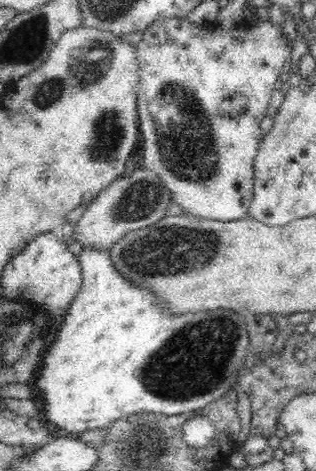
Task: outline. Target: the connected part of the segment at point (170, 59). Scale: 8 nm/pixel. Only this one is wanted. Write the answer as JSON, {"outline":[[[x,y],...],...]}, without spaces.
{"outline":[[[169,17],[167,19],[155,21],[146,31],[142,32],[142,40],[136,46],[136,62],[138,63],[139,84],[137,86],[137,114],[141,122],[141,132],[143,132],[144,165],[147,170],[159,177],[165,188],[171,193],[173,203],[179,205],[186,214],[191,214],[197,218],[218,220],[229,222],[239,220],[247,216],[248,208],[254,196],[254,162],[257,156],[258,146],[264,134],[261,133],[261,120],[267,114],[269,102],[275,92],[275,82],[284,76],[283,68],[285,62],[291,59],[292,47],[286,36],[282,33],[282,28],[275,25],[270,20],[258,19],[255,22],[241,22],[238,28],[224,30],[221,27],[208,28],[201,27],[199,23],[193,23],[187,18]]]}

